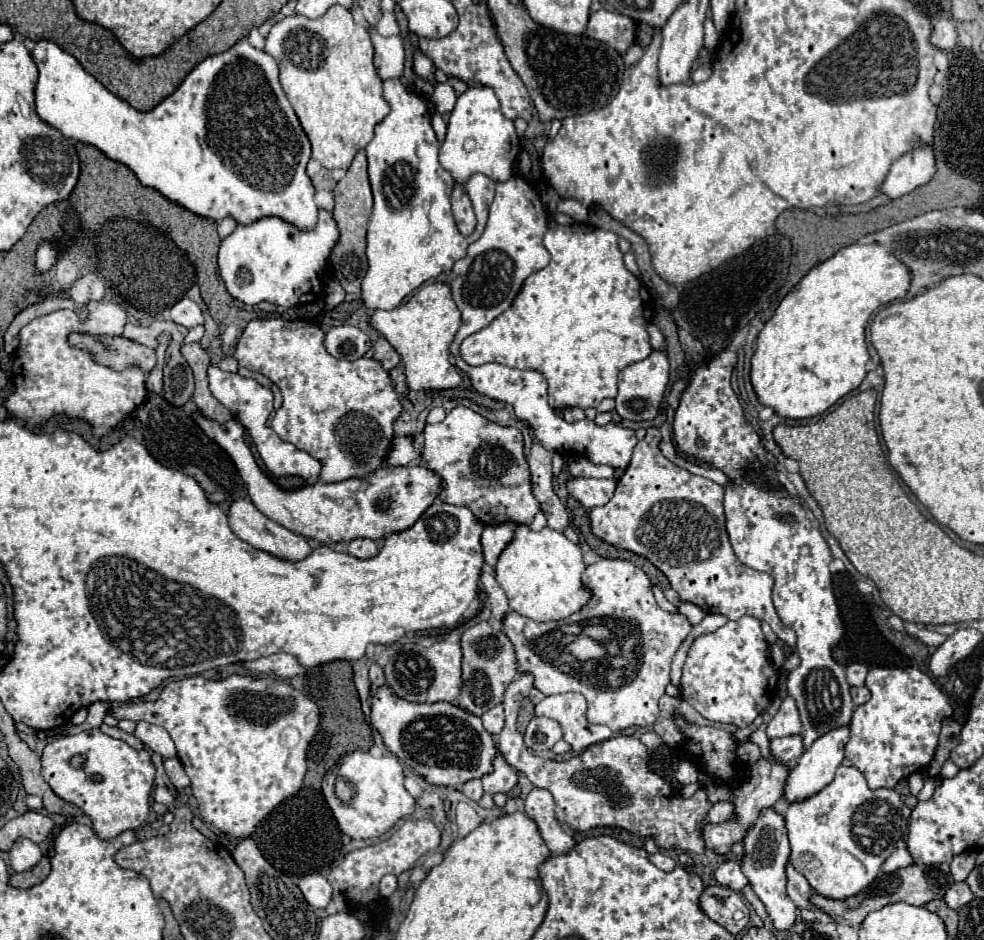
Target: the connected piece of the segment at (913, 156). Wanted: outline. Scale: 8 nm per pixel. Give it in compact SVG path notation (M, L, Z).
M932 144L916 146L914 150L906 152L892 164L890 174L884 180L880 192L890 198L900 198L912 192L914 188L930 182L934 172L936 172L936 160Z

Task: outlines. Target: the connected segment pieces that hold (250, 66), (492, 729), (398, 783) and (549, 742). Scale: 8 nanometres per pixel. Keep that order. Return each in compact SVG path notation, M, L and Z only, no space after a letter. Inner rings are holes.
M246 38L236 42L230 50L226 52L220 52L220 54L212 54L208 56L206 60L202 60L186 78L184 82L176 88L174 94L170 94L168 98L164 98L154 110L148 110L148 112L138 112L134 110L128 102L124 102L122 98L114 96L112 92L106 90L106 86L102 86L92 74L88 74L84 70L84 66L66 50L62 50L58 44L54 44L52 40L38 40L34 42L34 48L32 48L32 58L38 66L38 84L36 84L36 114L50 126L54 126L56 130L60 130L66 138L72 138L76 142L86 142L86 144L92 144L96 146L98 150L102 150L108 158L112 160L118 160L122 164L126 164L136 176L138 180L144 184L144 186L150 186L150 188L156 188L158 192L162 192L166 198L178 202L180 206L192 210L194 214L198 216L208 216L212 220L222 220L226 216L232 216L236 218L240 224L252 224L260 218L266 218L266 216L276 216L276 218L282 218L284 222L290 222L294 224L296 228L300 230L312 230L316 226L316 218L318 218L318 206L314 204L314 186L310 182L310 178L306 176L306 164L310 160L310 140L306 138L300 122L298 122L298 116L294 114L286 94L282 92L280 88L280 82L278 82L278 64L276 60L266 54L264 50L256 50ZM210 98L212 98L212 130L210 130Z
M502 704L494 706L492 710L488 710L484 716L482 716L482 722L484 722L484 728L492 734L492 736L498 736L502 726L504 726L504 708Z
M373 746L368 751L356 750L342 756L336 768L328 770L322 780L322 792L344 834L354 840L376 838L388 832L400 818L414 812L414 798L404 788L404 772L398 758L380 756Z
M532 718L526 732L524 732L524 744L534 750L552 750L552 746L562 738L562 728L556 720L550 718Z

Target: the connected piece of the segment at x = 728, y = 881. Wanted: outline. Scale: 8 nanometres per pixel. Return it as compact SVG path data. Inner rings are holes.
M726 860L724 864L718 866L718 870L714 872L718 884L728 886L732 890L742 890L748 884L748 878L744 876L744 872L740 870L740 864L736 860Z

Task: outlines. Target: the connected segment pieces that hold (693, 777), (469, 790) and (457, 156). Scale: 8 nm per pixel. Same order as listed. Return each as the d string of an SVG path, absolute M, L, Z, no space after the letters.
M682 758L682 760L678 760L678 766L676 766L676 770L674 770L674 776L676 776L676 780L678 780L682 786L684 786L684 784L692 784L692 782L698 780L698 768L694 766L692 760Z
M474 778L474 780L470 780L470 782L466 782L466 784L462 786L462 792L464 792L470 800L480 800L480 796L482 796L482 782L480 782L478 778Z
M474 86L458 96L454 110L450 112L446 140L440 148L440 164L454 176L458 186L464 184L472 172L482 172L496 182L508 180L518 150L520 144L514 124L500 112L500 102L492 88Z

